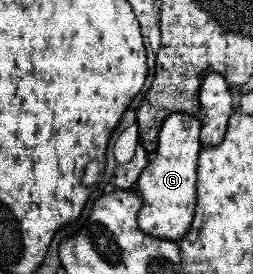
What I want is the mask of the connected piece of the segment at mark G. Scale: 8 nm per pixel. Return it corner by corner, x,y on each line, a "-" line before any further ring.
171,114
159,132
157,152
151,156
145,172
141,172
137,182
137,192
143,198
143,208
139,212
139,228
155,238
179,242
191,226
195,216
195,184
197,184
197,158
201,150
199,142
201,122
189,114

